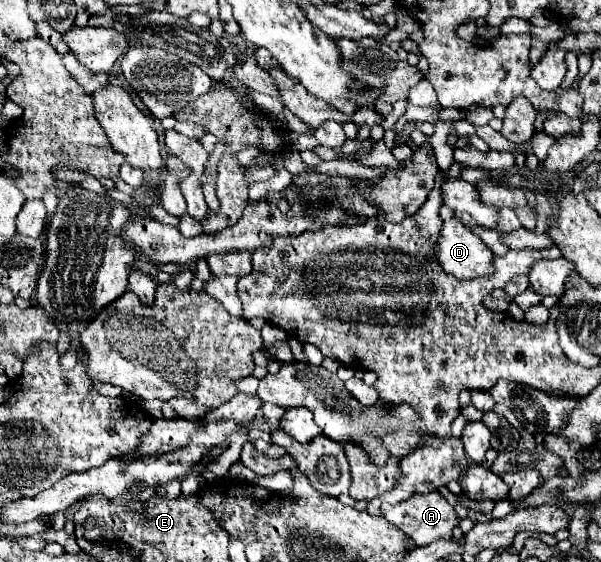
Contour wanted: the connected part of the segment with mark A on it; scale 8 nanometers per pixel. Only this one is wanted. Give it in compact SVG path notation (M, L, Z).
M433 490L429 494L413 494L411 498L391 506L391 504L383 504L383 516L393 522L397 528L401 528L407 536L411 536L417 546L421 544L429 544L435 542L439 538L443 540L451 540L453 538L453 526L459 524L459 518L453 510L453 506L445 500L445 496L439 490Z

